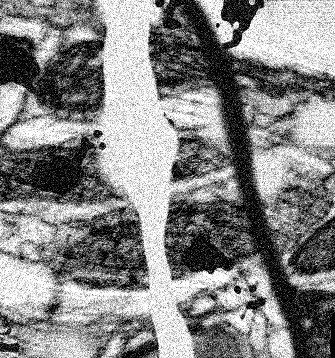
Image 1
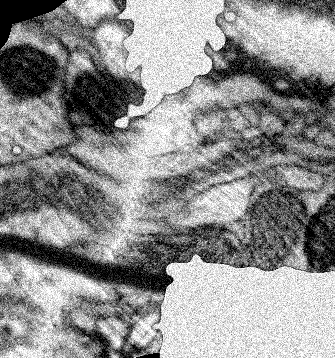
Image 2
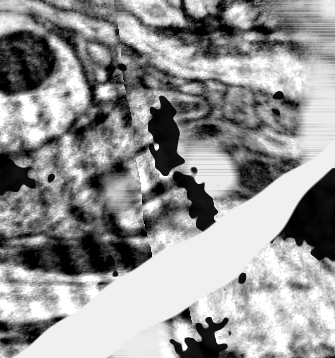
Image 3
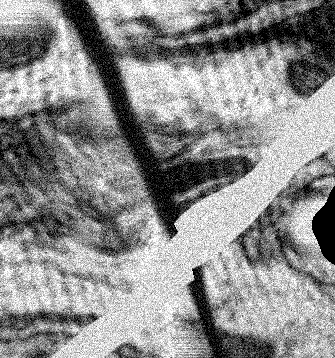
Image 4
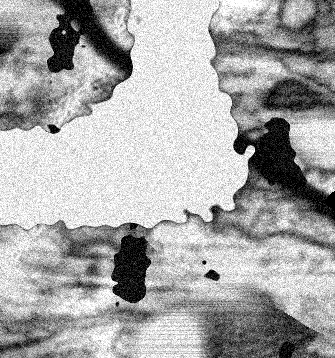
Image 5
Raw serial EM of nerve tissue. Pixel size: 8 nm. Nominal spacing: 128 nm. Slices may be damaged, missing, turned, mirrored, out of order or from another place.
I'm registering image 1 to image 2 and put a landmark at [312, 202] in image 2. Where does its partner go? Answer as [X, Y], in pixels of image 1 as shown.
[334, 205]

